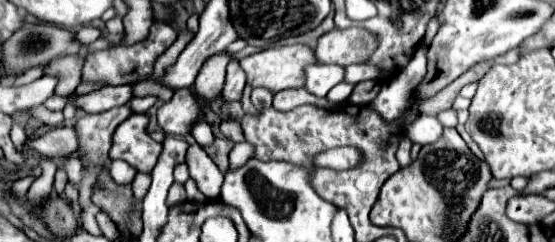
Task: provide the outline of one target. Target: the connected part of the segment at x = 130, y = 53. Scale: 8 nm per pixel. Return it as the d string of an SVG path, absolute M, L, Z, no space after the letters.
M154 23L148 37L134 45L118 45L110 47L98 53L90 53L82 68L81 79L85 82L102 82L104 85L132 85L138 81L148 79L148 75L154 71L154 61L176 41L174 27L166 23Z

